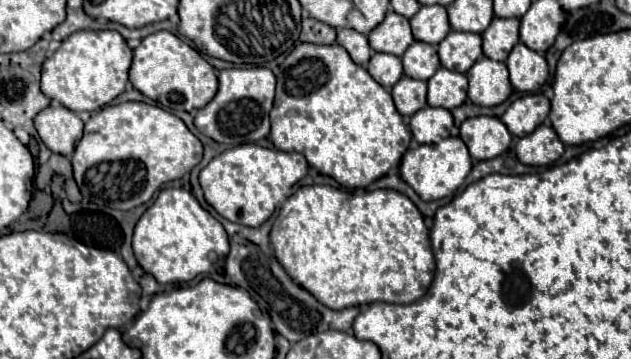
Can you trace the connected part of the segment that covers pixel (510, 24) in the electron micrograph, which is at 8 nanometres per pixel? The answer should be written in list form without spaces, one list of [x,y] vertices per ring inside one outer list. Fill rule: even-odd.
[[[495,17],[481,37],[483,37],[483,53],[489,59],[505,61],[509,51],[519,43],[519,19]]]

